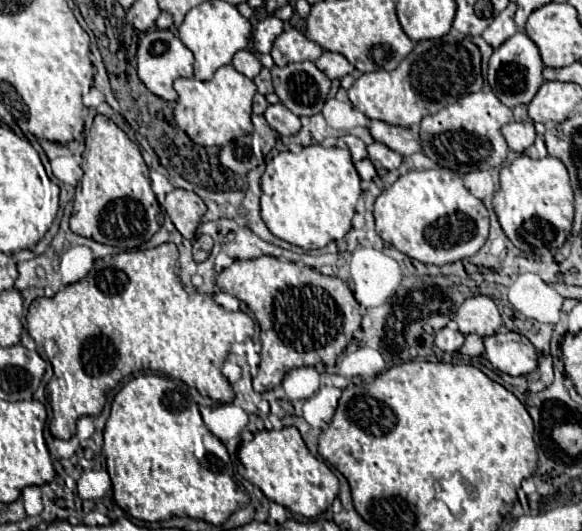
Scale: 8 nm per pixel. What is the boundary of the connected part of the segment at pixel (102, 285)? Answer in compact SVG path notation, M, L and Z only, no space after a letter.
M161 244L157 248L151 248L146 250L123 250L113 256L111 260L95 260L95 266L93 270L81 280L81 282L75 282L73 286L67 286L63 290L59 290L53 298L35 298L29 306L29 312L27 312L27 330L31 334L31 338L37 342L37 344L43 344L45 348L45 354L49 358L49 362L53 367L53 380L47 384L47 400L51 404L51 410L53 410L53 418L51 418L51 424L49 424L49 430L55 438L61 438L61 440L69 440L73 434L75 434L75 422L77 418L81 416L99 416L105 402L107 402L107 394L109 390L113 390L121 380L123 376L129 376L131 372L135 370L151 370L155 374L165 374L169 378L177 378L177 380L183 380L187 386L193 386L199 390L201 396L209 396L213 400L219 400L219 402L233 402L235 398L235 392L231 388L231 384L227 382L227 378L221 374L221 366L231 350L231 346L235 342L245 342L247 338L253 336L253 330L255 330L255 324L253 320L245 314L245 312L227 312L223 310L221 306L217 306L213 302L213 298L209 294L197 294L197 292L185 292L179 276L175 274L175 268L177 268L177 260L179 260L179 252L177 252L177 246L173 244Z

